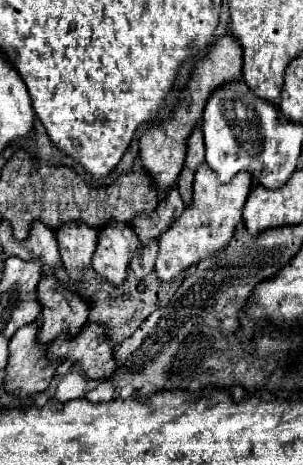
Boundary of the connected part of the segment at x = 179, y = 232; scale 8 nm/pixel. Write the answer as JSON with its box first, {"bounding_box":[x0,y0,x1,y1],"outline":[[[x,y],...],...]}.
{"bounding_box":[155,165,253,281],"outline":[[[201,165],[195,171],[193,183],[193,205],[185,209],[185,213],[173,223],[173,229],[167,229],[159,239],[159,257],[155,261],[155,271],[161,281],[171,281],[181,275],[191,265],[205,261],[205,257],[217,255],[229,241],[237,229],[237,223],[243,219],[241,211],[253,189],[253,181],[249,173],[241,171],[233,181],[219,183],[209,165]]]}

